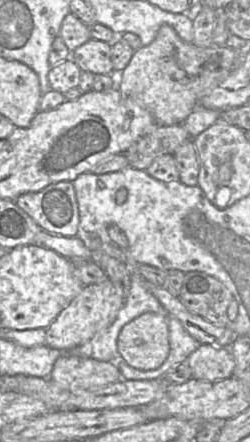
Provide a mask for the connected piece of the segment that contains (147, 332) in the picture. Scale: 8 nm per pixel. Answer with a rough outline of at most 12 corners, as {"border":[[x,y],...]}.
{"border":[[144,313],[120,331],[120,360],[143,371],[169,354],[168,317]]}

